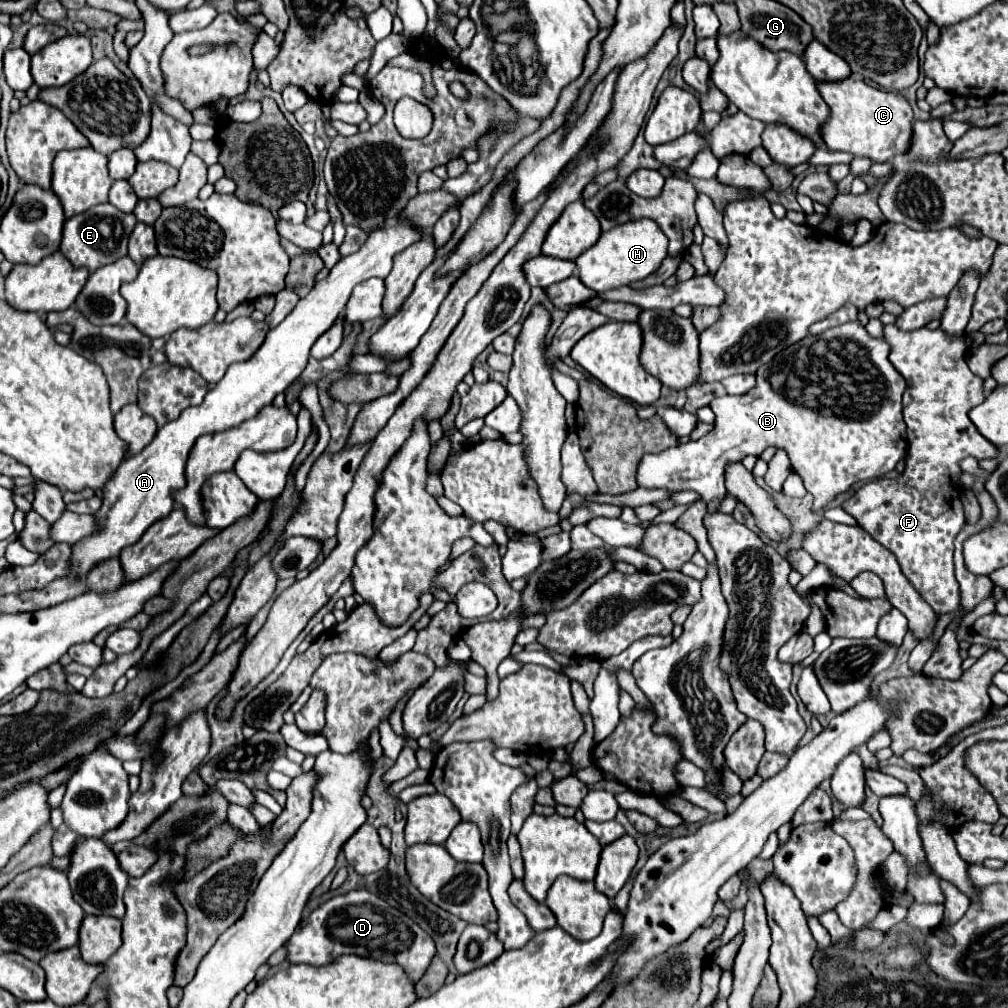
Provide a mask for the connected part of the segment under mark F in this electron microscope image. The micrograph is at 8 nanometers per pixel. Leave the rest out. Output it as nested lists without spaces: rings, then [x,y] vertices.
[[[890,323],[890,325],[884,325],[884,339],[886,339],[886,341],[890,343],[890,347],[892,347],[892,359],[890,359],[892,365],[902,373],[902,377],[904,377],[906,383],[910,385],[910,387],[906,387],[904,399],[902,399],[902,415],[904,415],[904,421],[906,421],[906,427],[908,427],[906,433],[908,433],[910,453],[908,453],[908,459],[906,459],[906,469],[904,469],[904,473],[902,473],[898,479],[880,477],[880,479],[874,479],[874,481],[870,481],[870,483],[862,485],[848,501],[842,503],[842,509],[844,509],[848,515],[852,515],[852,517],[856,519],[856,523],[858,523],[874,541],[878,541],[878,543],[884,545],[890,553],[896,555],[898,565],[902,567],[902,573],[908,577],[908,581],[912,583],[912,587],[932,605],[932,609],[934,609],[938,615],[946,615],[946,613],[956,611],[958,605],[960,605],[960,591],[958,591],[958,583],[956,583],[956,577],[954,577],[954,563],[952,563],[954,537],[958,535],[958,531],[960,531],[960,529],[964,527],[964,523],[966,523],[964,509],[962,509],[962,505],[960,505],[960,491],[958,491],[958,489],[960,489],[960,485],[958,485],[960,465],[958,465],[958,463],[960,463],[962,457],[968,457],[968,455],[972,455],[972,457],[976,457],[976,459],[994,459],[994,457],[998,457],[998,449],[996,449],[988,439],[984,439],[984,437],[978,433],[978,429],[974,427],[974,423],[972,423],[970,417],[968,417],[968,411],[984,401],[984,391],[982,391],[982,379],[976,377],[976,375],[968,369],[968,365],[966,365],[966,345],[964,345],[964,337],[948,337],[948,335],[944,335],[942,329],[930,331],[930,329],[926,329],[926,327],[916,329],[916,331],[900,331],[894,323]]]

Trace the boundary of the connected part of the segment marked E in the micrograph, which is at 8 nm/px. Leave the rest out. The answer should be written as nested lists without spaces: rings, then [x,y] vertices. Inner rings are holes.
[[[110,203],[94,205],[92,209],[66,221],[60,251],[74,267],[86,267],[88,271],[94,271],[102,265],[114,263],[116,259],[126,255],[128,237],[130,237],[134,225],[136,225],[134,213],[120,213],[120,209],[116,209]]]

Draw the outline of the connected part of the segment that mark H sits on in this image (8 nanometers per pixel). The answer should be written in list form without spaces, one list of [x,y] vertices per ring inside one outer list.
[[[652,219],[624,223],[620,227],[602,233],[596,245],[592,245],[584,255],[576,259],[578,277],[588,289],[596,293],[630,285],[632,281],[640,281],[650,273],[654,273],[664,261],[666,249],[668,249],[668,237],[658,229],[658,225]]]

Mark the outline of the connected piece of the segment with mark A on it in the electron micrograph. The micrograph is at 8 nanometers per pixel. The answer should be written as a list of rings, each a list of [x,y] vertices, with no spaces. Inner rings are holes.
[[[406,217],[398,219],[394,225],[390,223],[384,225],[384,229],[374,231],[366,239],[362,249],[348,257],[342,257],[330,269],[326,279],[314,283],[312,291],[298,301],[292,313],[278,327],[268,331],[264,343],[248,361],[230,365],[222,381],[206,393],[200,405],[184,409],[178,419],[158,429],[148,447],[144,447],[138,455],[124,459],[104,487],[102,507],[96,513],[96,523],[100,523],[100,531],[74,545],[72,567],[68,575],[86,577],[96,563],[108,557],[118,557],[124,547],[136,543],[142,537],[148,525],[170,513],[174,509],[172,491],[178,491],[186,485],[184,469],[194,441],[200,435],[236,427],[242,421],[254,417],[264,405],[270,405],[274,397],[282,393],[304,371],[310,357],[310,347],[338,321],[340,313],[344,313],[352,289],[370,277],[386,279],[392,269],[392,257],[420,239],[422,231]]]

